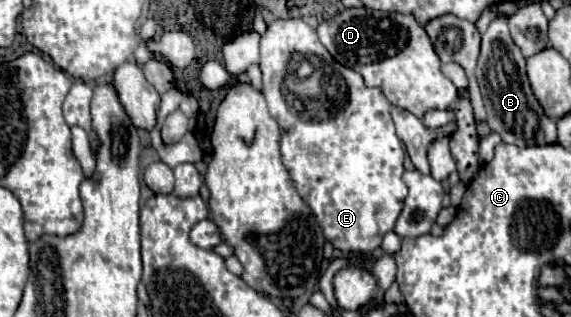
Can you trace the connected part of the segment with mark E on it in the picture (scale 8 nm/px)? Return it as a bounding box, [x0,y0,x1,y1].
[261,19,407,255]

